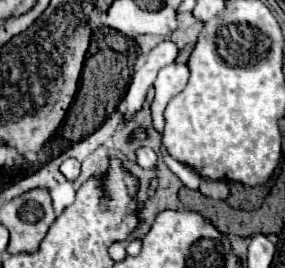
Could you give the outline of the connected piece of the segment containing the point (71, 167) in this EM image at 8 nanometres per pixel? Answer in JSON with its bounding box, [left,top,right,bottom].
[61,160,79,180]

